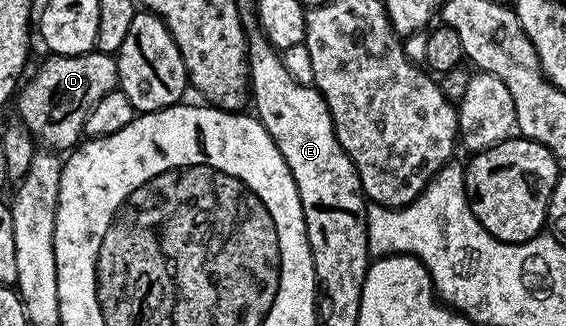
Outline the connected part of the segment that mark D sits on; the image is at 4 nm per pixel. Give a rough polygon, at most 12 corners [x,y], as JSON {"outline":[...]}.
{"outline":[[97,51],[50,55],[17,90],[39,146],[70,151],[88,111],[118,88]]}

